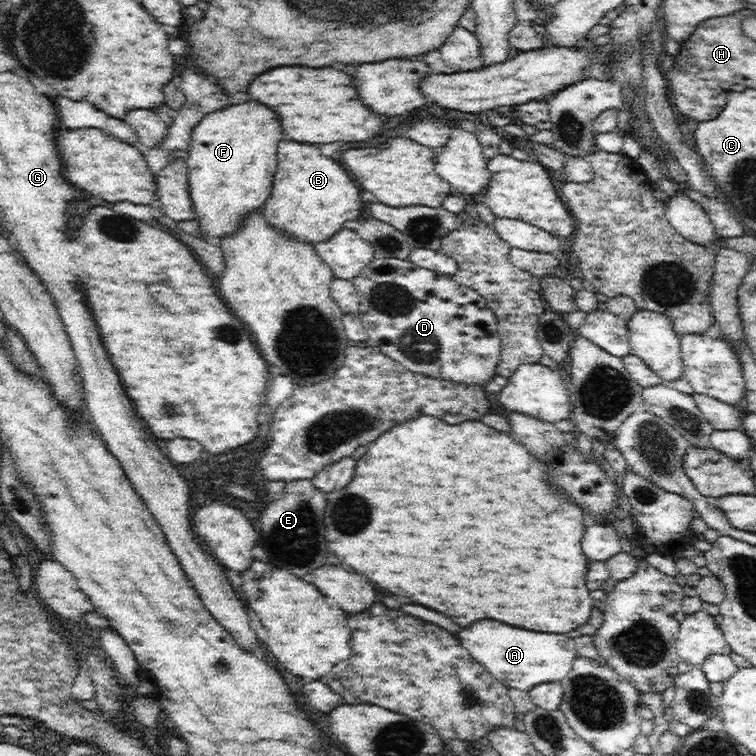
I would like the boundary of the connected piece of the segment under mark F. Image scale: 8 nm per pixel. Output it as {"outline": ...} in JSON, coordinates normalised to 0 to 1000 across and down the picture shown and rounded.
{"outline":[[[336,132],[286,144],[255,169],[246,212],[249,243],[272,312],[292,316],[307,310],[323,283],[349,272],[365,228],[365,193],[370,185],[373,164],[368,151]]]}

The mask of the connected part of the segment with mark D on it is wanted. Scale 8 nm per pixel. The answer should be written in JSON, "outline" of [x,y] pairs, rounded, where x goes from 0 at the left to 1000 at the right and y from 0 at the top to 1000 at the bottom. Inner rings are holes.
{"outline":[[[493,341],[478,361],[467,368],[467,374],[476,388],[476,402],[472,410],[474,418],[485,437],[485,455],[499,458],[505,462],[511,471],[520,474],[524,479],[534,483],[540,489],[549,493],[562,495],[574,500],[595,501],[606,507],[616,507],[616,509],[640,509],[644,508],[647,500],[656,495],[657,481],[661,476],[663,467],[663,447],[657,435],[657,421],[653,418],[653,411],[644,403],[642,393],[631,384],[619,381],[603,373],[591,362],[578,361],[573,357],[558,354],[549,351],[540,343],[532,344],[528,341]]]}

